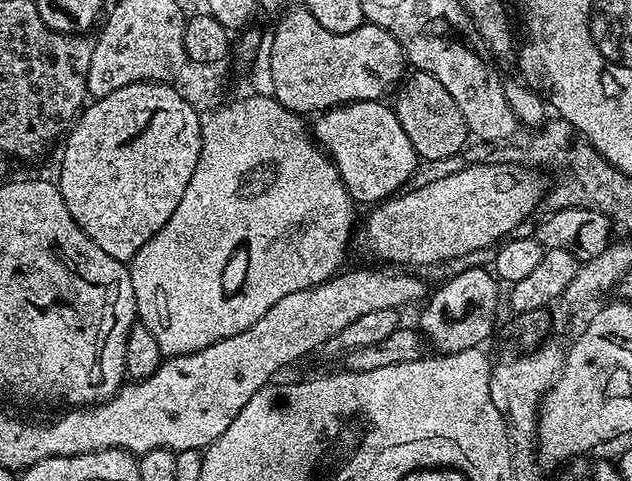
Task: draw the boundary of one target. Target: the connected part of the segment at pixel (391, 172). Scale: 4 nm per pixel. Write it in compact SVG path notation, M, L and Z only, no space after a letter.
M353 101L328 108L314 117L314 139L335 163L351 199L360 205L374 206L396 195L415 172L417 157L413 145L402 130L394 107L385 103Z

